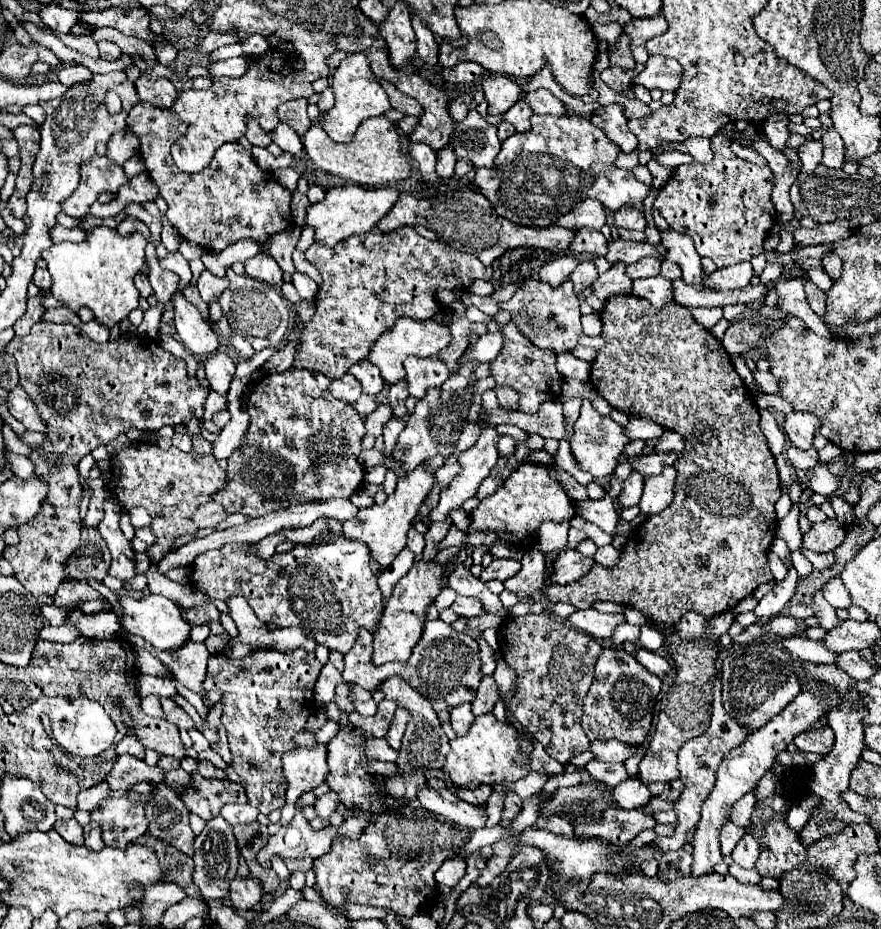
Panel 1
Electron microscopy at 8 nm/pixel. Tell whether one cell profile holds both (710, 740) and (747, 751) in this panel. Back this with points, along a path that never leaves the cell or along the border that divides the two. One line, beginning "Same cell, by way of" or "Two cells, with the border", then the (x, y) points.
Two cells, with the border (708, 797), (716, 783), (716, 772), (722, 763), (723, 757), (732, 748), (737, 748), (742, 742), (745, 742), (755, 732), (755, 729)

